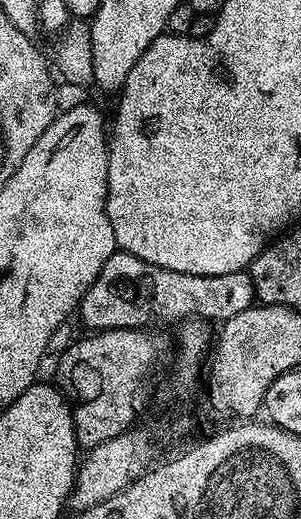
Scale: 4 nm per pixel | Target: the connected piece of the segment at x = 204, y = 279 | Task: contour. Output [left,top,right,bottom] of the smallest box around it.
[79,250,254,332]

